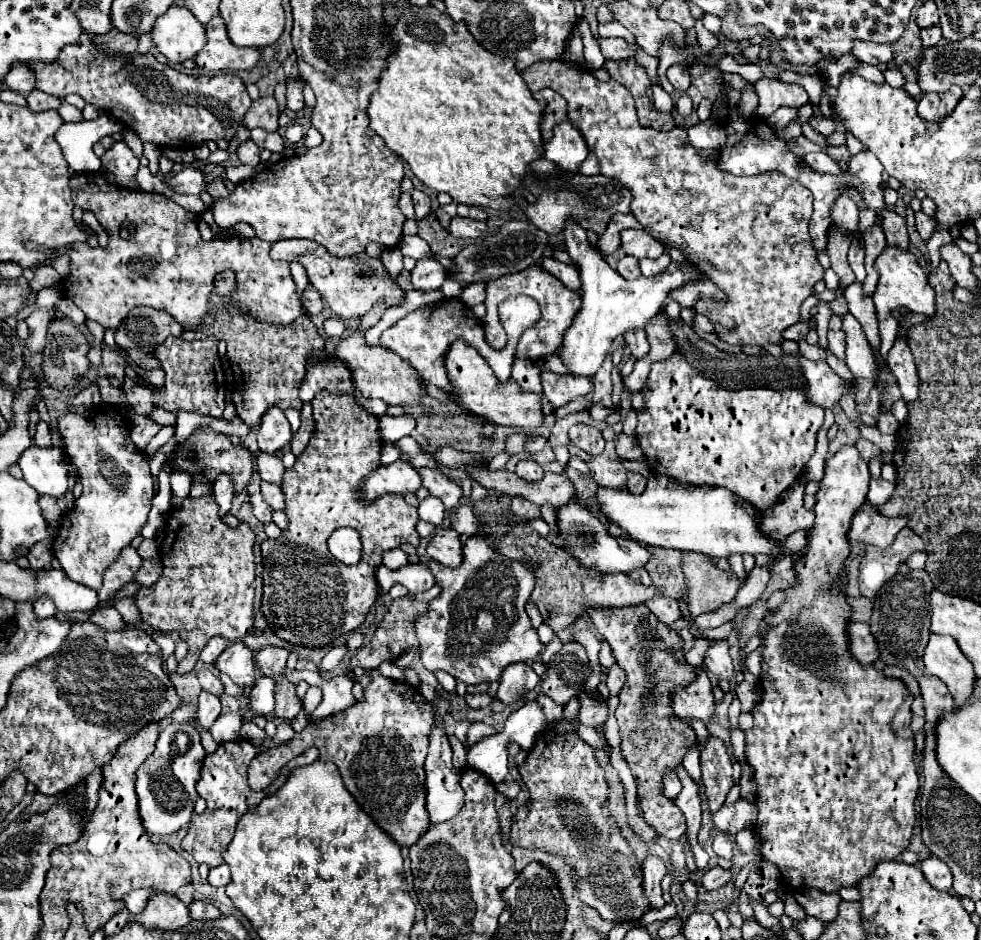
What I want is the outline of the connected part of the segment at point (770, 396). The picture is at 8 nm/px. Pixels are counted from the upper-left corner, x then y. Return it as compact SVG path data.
M673 352L667 360L659 360L651 366L647 388L649 390L643 392L645 404L639 410L635 436L655 474L691 486L723 486L745 502L757 506L757 510L765 510L801 476L815 452L815 434L823 424L823 408L813 406L799 390L727 390L719 382L699 376L679 352Z

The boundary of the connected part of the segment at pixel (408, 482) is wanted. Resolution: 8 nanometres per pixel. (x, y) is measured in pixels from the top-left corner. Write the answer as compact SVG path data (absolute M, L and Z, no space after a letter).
M397 460L389 466L379 466L375 472L369 474L369 478L365 478L365 482L361 482L361 486L357 488L357 500L363 502L375 502L377 496L385 496L385 494L409 494L415 492L421 486L421 476L417 474L417 470L403 462Z

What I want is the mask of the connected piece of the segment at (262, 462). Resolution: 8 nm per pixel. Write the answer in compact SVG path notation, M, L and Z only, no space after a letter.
M259 452L257 454L257 464L259 464L259 474L265 482L271 482L271 484L281 484L281 478L283 478L283 462L279 456L273 456L273 454L263 454Z

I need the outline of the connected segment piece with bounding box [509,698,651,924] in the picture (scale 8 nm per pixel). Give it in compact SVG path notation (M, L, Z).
M571 698L563 714L563 720L547 722L547 726L537 734L537 740L529 750L527 760L519 766L521 782L529 790L529 800L521 804L517 814L513 816L509 842L525 850L545 850L547 854L563 856L565 864L575 872L573 880L577 888L577 898L583 904L595 908L607 922L639 922L641 916L651 910L649 902L645 902L641 866L627 840L623 840L617 822L611 818L611 812L605 812L605 804L609 800L609 786L605 780L605 772L595 758L595 750L579 738L577 728L571 724L579 720L579 698Z

